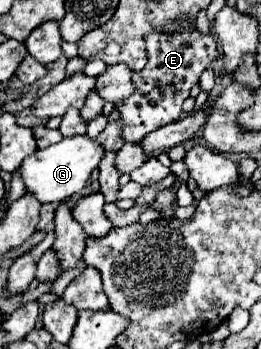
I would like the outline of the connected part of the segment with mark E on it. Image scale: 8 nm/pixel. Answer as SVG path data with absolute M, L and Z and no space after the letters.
M154 30L145 36L147 66L133 74L137 90L115 104L123 122L123 138L127 142L141 142L149 132L175 122L181 118L181 106L189 98L189 90L199 82L199 76L209 68L211 60L217 56L215 40L211 34L204 35L198 30L177 30L173 34Z

